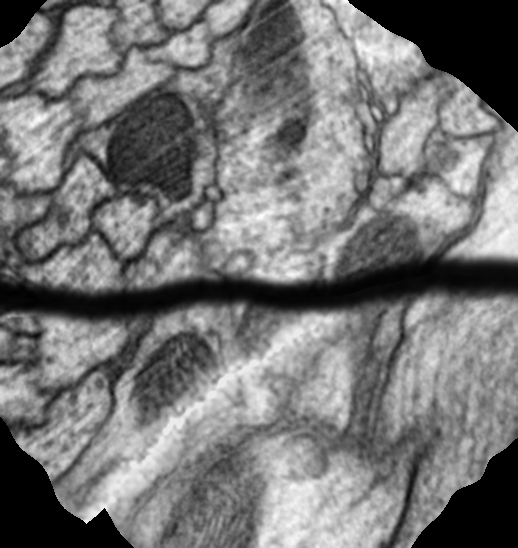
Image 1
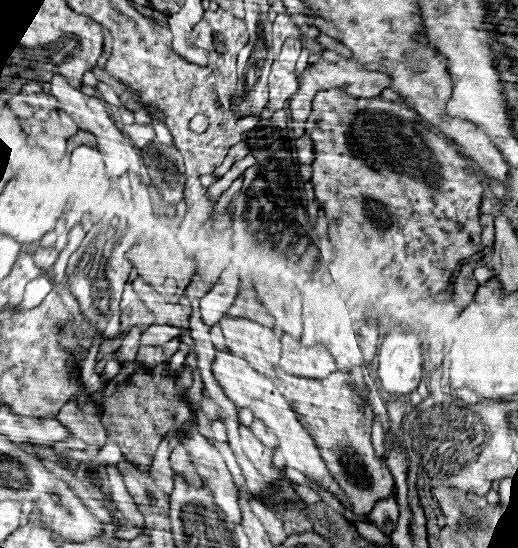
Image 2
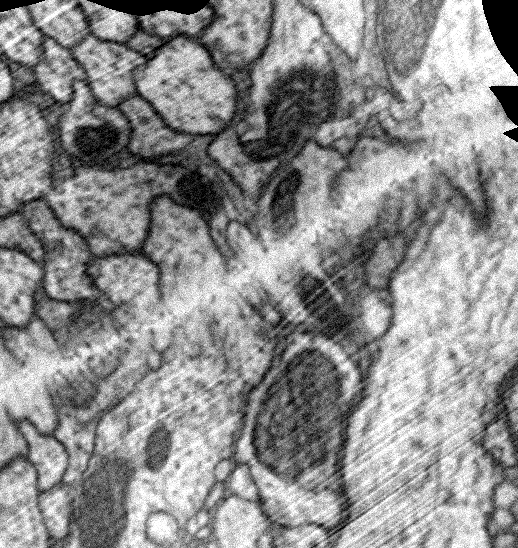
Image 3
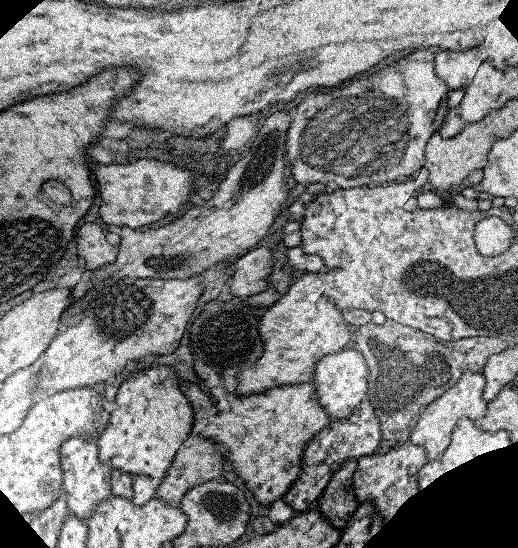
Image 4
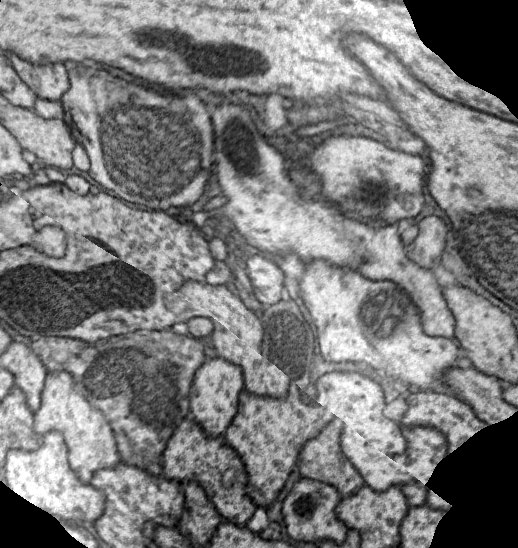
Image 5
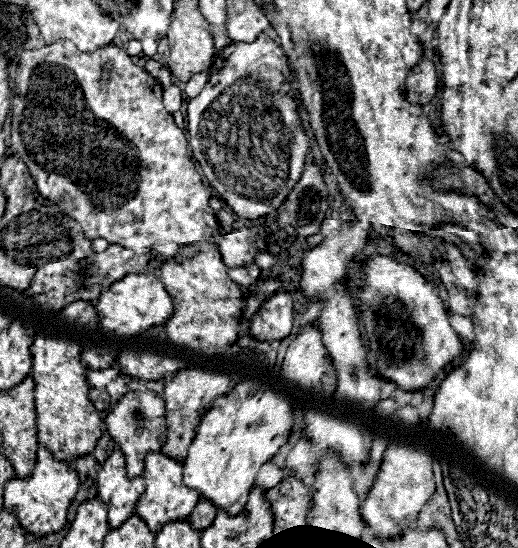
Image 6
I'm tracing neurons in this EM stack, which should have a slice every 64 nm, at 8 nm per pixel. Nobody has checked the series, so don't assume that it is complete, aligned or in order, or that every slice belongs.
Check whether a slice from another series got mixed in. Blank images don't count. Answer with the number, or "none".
2

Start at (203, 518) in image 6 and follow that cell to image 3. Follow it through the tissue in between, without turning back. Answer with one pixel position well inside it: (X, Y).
(146, 43)

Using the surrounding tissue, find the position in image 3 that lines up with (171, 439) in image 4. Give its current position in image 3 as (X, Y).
(166, 109)

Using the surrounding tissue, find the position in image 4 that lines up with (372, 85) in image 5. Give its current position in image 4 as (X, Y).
(138, 104)

